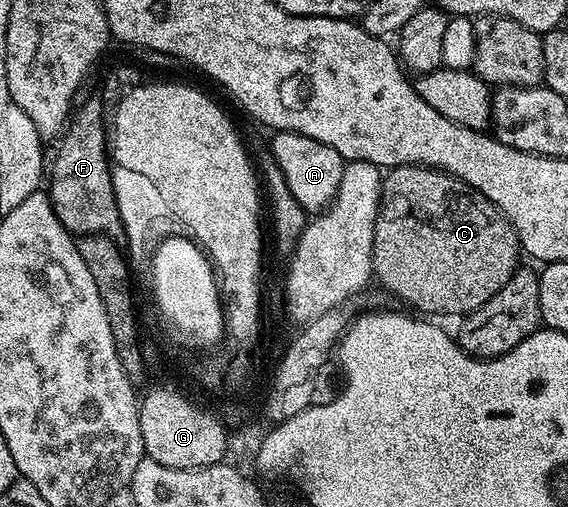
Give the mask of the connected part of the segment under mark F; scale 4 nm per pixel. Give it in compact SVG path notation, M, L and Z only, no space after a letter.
M100 96L86 99L81 106L79 103L78 109L71 115L66 133L59 139L61 142L56 150L56 159L53 162L51 159L46 193L58 220L68 229L69 234L104 234L108 238L120 240L124 238L124 225L116 203L117 183L112 182L113 167L106 145L104 110L106 103Z

